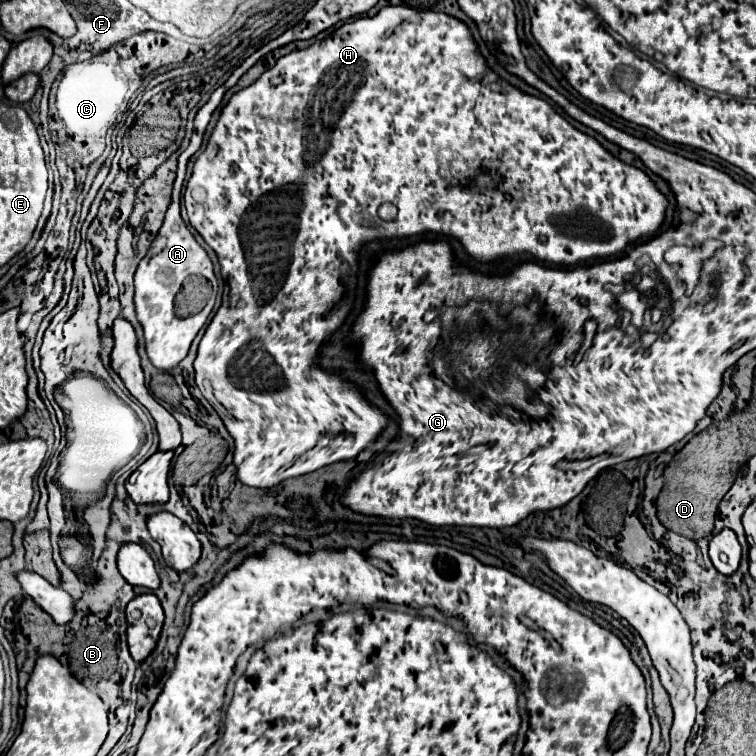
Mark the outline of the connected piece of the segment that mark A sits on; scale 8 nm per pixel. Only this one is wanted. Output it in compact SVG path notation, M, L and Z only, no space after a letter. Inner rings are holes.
M219 86L211 94L211 98L207 100L207 104L201 108L201 112L195 114L195 132L191 136L189 146L179 156L177 180L173 184L171 206L167 210L165 222L163 222L161 230L157 232L157 236L155 236L151 248L149 248L149 254L139 262L139 268L135 272L135 310L137 310L137 320L141 322L141 326L145 330L147 356L153 362L153 366L157 366L159 370L171 370L171 368L175 368L187 356L195 334L205 324L207 316L211 314L211 312L207 312L207 314L201 312L203 310L203 304L209 302L211 296L217 296L213 264L211 264L207 252L199 246L199 242L195 240L195 236L191 234L191 230L181 220L181 214L179 214L179 196L181 196L181 184L183 184L183 178L185 178L187 162L200 149L205 128L207 128L207 124L211 120L211 114L221 104L224 94L227 91L225 86ZM195 308L199 312L195 312ZM189 310L195 312L195 314L189 316Z

